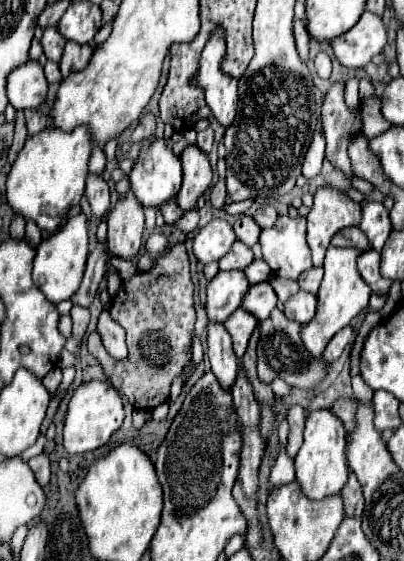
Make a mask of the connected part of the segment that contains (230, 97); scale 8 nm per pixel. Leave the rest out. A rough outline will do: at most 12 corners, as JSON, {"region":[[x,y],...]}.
{"region":[[214,32],[194,78],[218,124],[236,116],[238,80],[220,72],[226,44]]}

